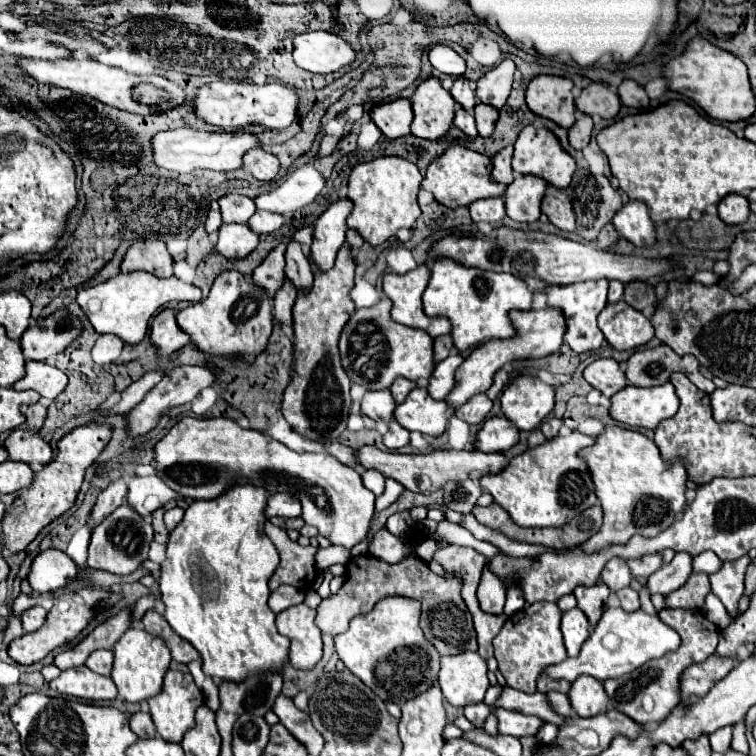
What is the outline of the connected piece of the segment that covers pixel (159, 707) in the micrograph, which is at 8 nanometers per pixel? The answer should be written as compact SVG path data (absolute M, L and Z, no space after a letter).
M167 671L163 679L163 689L159 695L149 697L149 711L153 717L153 723L157 727L157 733L171 743L179 743L181 737L195 727L195 711L205 703L203 691L195 685L191 673L181 673L181 671Z

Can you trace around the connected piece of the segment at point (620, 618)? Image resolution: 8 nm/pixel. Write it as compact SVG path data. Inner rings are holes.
M607 607L603 617L599 619L597 627L585 641L581 653L575 659L565 659L557 665L547 667L545 673L553 679L567 679L569 683L573 683L579 675L591 675L597 681L615 679L615 677L635 671L637 667L641 667L643 663L647 663L651 659L665 655L667 651L677 649L679 643L681 643L681 639L675 633L675 629L665 625L659 619L659 615L649 615L643 609L629 613L621 607Z

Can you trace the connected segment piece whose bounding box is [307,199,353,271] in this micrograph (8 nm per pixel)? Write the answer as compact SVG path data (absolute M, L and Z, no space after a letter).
M339 199L315 221L313 243L307 253L315 269L327 271L333 267L335 255L345 243L345 233L347 233L345 219L349 217L351 207L353 203L349 199Z

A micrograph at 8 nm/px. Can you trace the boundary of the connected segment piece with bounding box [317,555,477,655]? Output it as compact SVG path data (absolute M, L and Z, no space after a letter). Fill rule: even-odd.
M359 555L349 559L345 583L341 589L329 597L323 599L317 607L317 627L323 633L339 635L347 629L349 621L359 615L373 609L377 601L381 601L387 595L403 595L409 599L417 599L423 603L421 613L421 627L423 633L441 655L457 655L463 651L477 651L477 637L473 629L471 613L461 597L461 583L463 579L453 573L435 575L429 565L417 557L405 557L403 561L391 565L383 559L377 559L373 555Z

